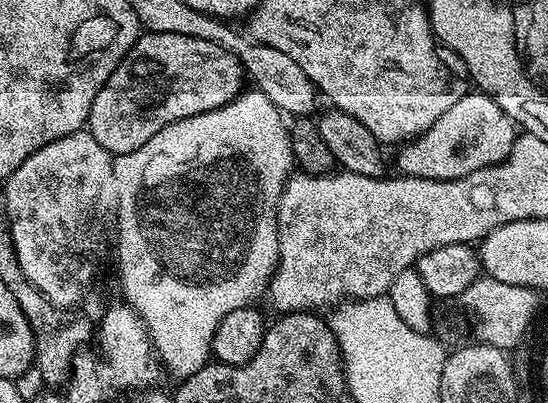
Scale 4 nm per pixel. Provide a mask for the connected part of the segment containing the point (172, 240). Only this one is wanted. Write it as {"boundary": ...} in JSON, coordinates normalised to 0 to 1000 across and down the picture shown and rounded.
{"boundary":[[[460,216],[440,228],[431,248],[403,270],[376,275],[369,285],[347,285],[339,295],[325,295],[296,315],[296,325],[288,325],[281,345],[266,345],[266,355],[259,355],[252,375],[221,380],[206,397],[208,454],[215,454],[215,514],[219,516],[215,576],[208,588],[208,638],[212,628],[214,643],[219,645],[219,717],[226,725],[224,744],[241,759],[241,769],[255,784],[259,801],[270,814],[270,839],[277,846],[286,886],[292,888],[294,908],[305,923],[308,916],[321,940],[354,931],[354,921],[381,903],[387,886],[391,821],[398,821],[398,801],[405,801],[405,792],[412,792],[420,772],[434,772],[451,757],[465,759],[467,744],[473,737],[476,744],[487,730],[489,707],[496,697],[511,640],[504,509],[511,501],[518,457],[536,427],[536,392],[526,323],[520,283],[493,246],[485,246],[485,236],[478,236],[473,221]]]}

